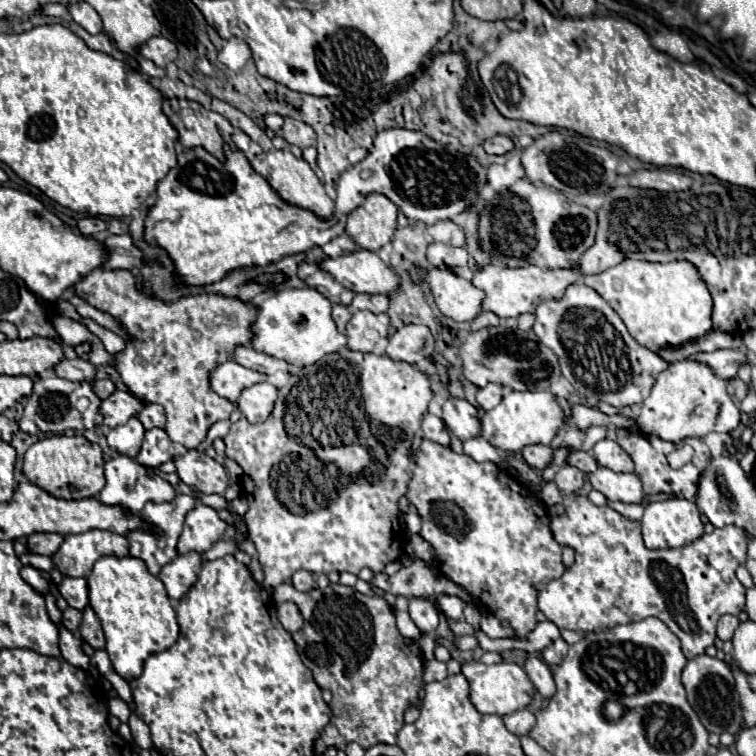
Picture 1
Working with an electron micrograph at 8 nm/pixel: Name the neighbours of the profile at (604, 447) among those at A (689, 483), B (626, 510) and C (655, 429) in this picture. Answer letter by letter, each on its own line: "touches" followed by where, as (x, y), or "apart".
A: touches (627, 453)
B: apart
C: apart

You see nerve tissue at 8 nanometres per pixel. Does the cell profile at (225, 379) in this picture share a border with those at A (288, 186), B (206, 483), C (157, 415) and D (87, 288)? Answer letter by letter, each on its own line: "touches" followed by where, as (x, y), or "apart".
A: apart
B: apart
C: apart
D: touches (213, 389)

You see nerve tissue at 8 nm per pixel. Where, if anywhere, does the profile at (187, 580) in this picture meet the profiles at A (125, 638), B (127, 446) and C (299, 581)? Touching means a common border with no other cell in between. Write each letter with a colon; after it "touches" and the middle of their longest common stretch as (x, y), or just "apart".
A: touches (165, 589)
B: apart
C: apart

